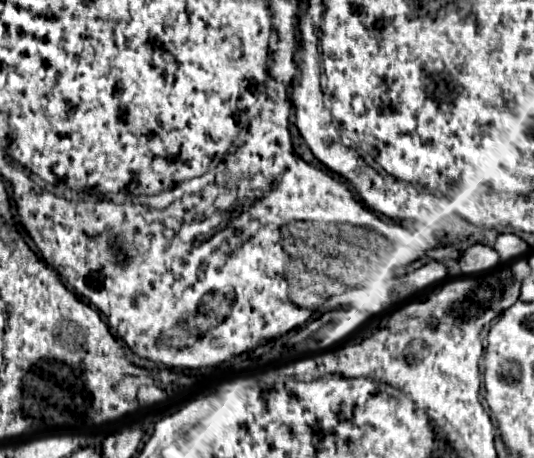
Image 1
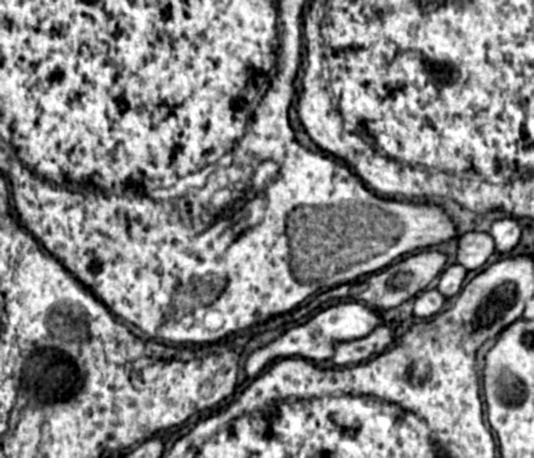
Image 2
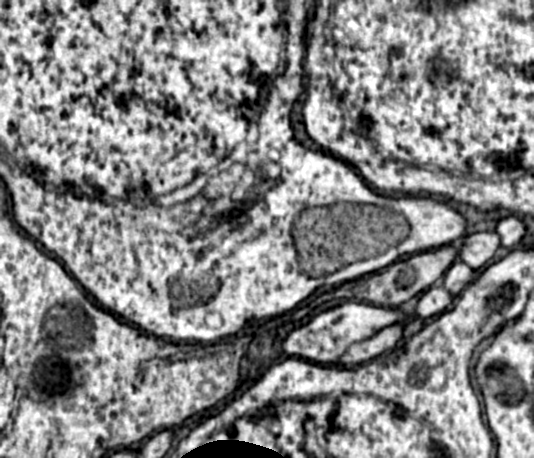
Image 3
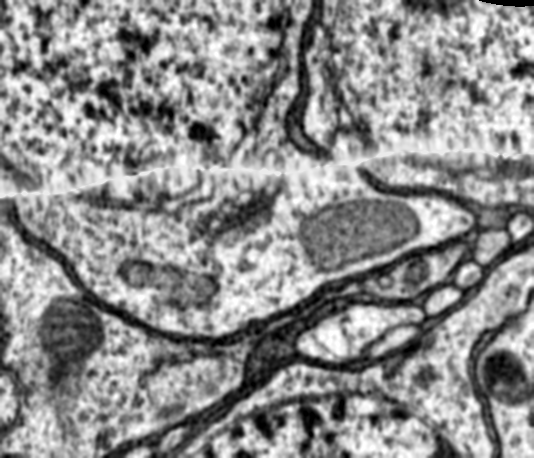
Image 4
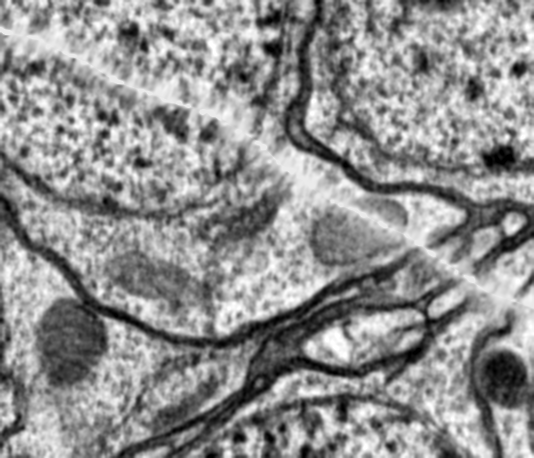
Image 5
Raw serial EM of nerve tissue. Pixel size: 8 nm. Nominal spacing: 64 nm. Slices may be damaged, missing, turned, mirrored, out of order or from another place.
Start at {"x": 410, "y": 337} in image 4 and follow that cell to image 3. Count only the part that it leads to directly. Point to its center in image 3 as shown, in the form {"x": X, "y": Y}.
{"x": 370, "y": 349}

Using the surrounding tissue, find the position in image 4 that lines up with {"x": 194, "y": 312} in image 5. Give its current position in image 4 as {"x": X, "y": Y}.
{"x": 193, "y": 308}

